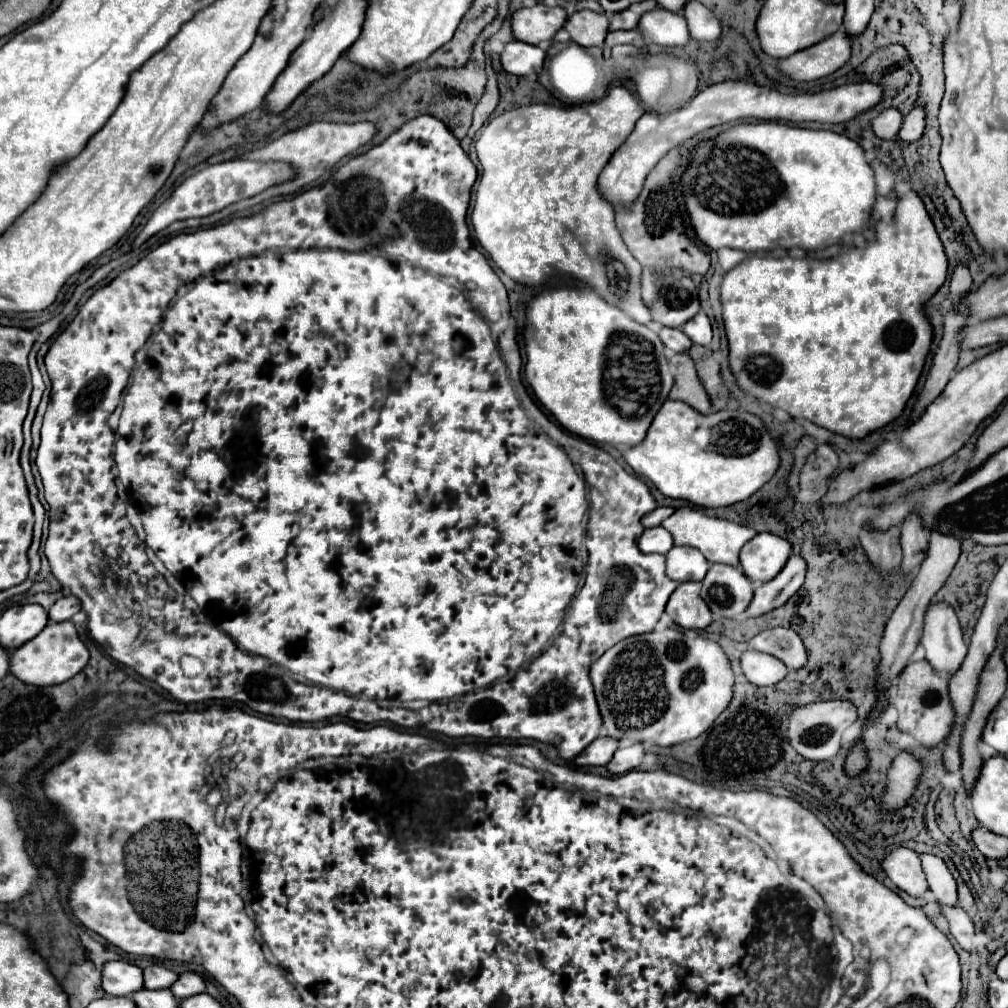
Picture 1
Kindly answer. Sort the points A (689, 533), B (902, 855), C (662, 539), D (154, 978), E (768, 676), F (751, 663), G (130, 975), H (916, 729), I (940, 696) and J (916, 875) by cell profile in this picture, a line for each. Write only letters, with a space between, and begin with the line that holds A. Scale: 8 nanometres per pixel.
A
B J
C
D
E F
G
H I

